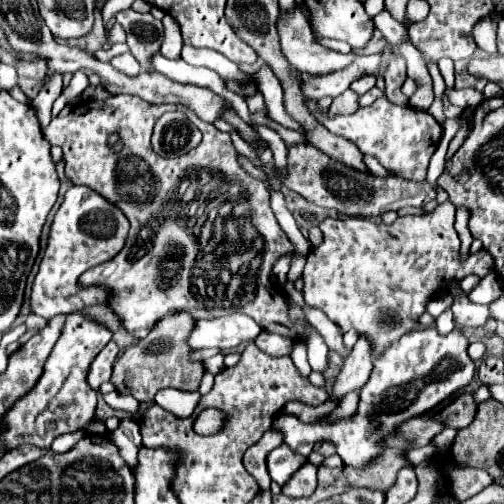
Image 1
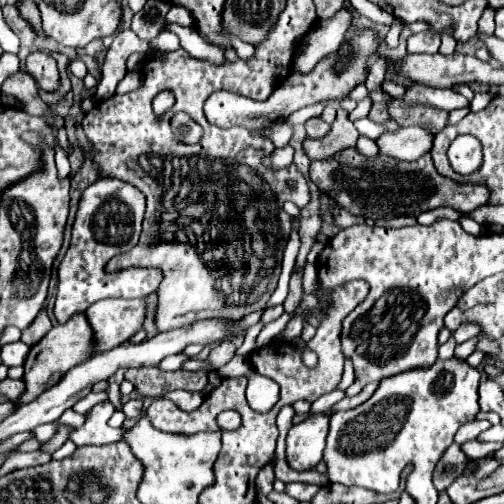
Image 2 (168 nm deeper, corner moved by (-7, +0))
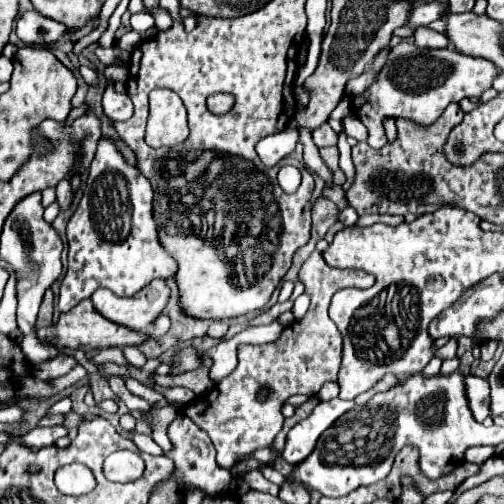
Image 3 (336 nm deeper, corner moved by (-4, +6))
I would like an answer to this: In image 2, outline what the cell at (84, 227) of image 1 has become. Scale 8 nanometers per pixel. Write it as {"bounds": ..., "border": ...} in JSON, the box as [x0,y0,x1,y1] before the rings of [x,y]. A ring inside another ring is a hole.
{"bounds":[54,178,164,324],"border":[[[100,178],[84,190],[76,222],[72,226],[72,242],[58,268],[58,298],[54,316],[60,324],[76,312],[86,312],[90,304],[102,298],[144,298],[158,290],[164,278],[160,268],[124,268],[118,272],[106,272],[110,258],[128,252],[138,244],[144,210],[144,194],[118,178]]]}

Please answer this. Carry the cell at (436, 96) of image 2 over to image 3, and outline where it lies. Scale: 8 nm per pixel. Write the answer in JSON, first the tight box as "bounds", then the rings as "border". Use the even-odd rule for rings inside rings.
{"bounds":[353,42,497,148],"border":[[[401,42],[389,52],[387,64],[379,72],[377,82],[369,86],[361,98],[353,98],[353,108],[357,114],[365,116],[361,122],[369,130],[369,146],[381,148],[387,144],[383,130],[385,116],[409,116],[421,124],[431,124],[441,116],[449,102],[459,102],[461,98],[473,96],[479,98],[487,88],[491,88],[495,76],[497,68],[487,60],[471,58],[449,48],[423,50],[415,44]]]}

